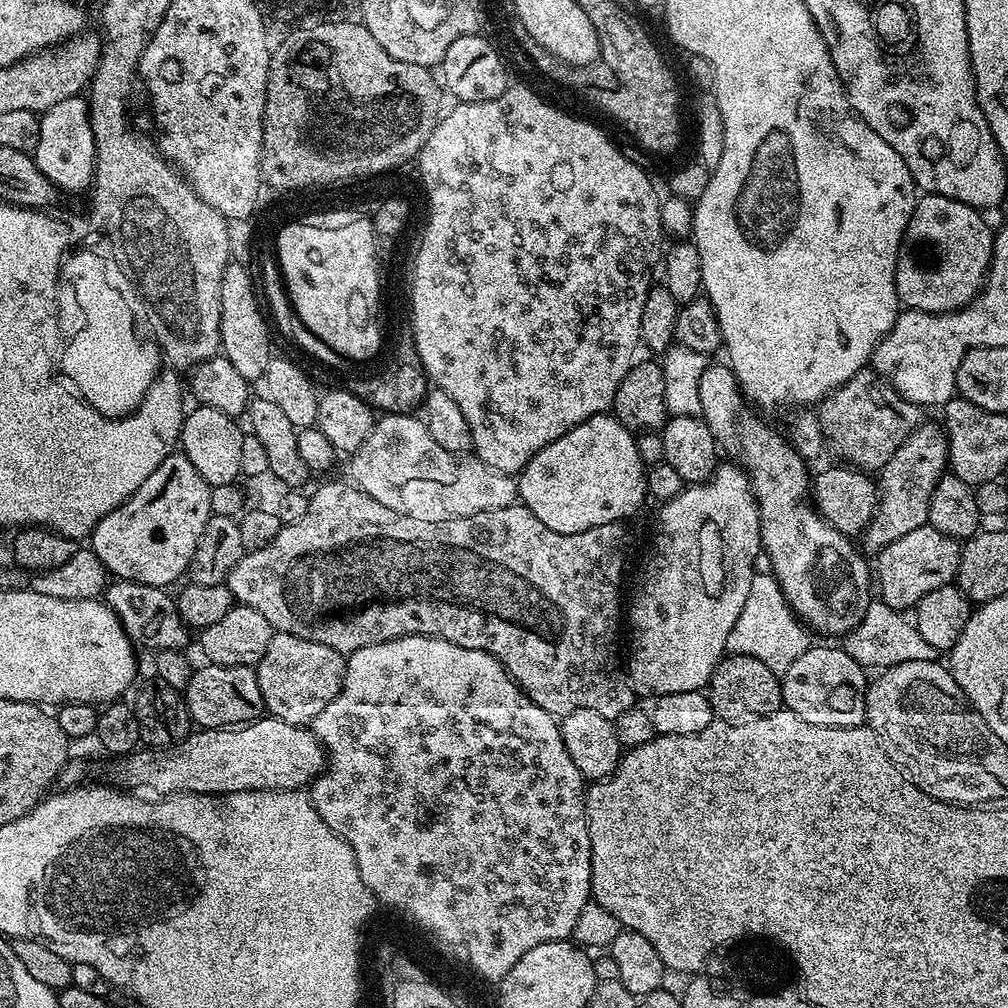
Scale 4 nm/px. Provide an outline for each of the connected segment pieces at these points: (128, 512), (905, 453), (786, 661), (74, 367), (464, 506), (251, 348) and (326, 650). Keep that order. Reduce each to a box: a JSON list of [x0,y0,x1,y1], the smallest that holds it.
[[90,451,214,589],[862,422,948,554],[728,571,810,674],[58,252,162,416],[348,414,518,522],[220,274,274,382],[254,631,345,726]]

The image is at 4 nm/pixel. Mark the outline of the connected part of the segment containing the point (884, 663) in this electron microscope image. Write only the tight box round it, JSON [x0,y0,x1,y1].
[843,598,940,670]

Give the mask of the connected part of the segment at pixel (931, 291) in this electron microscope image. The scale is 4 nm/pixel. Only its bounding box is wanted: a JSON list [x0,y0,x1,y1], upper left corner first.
[896,194,994,312]

